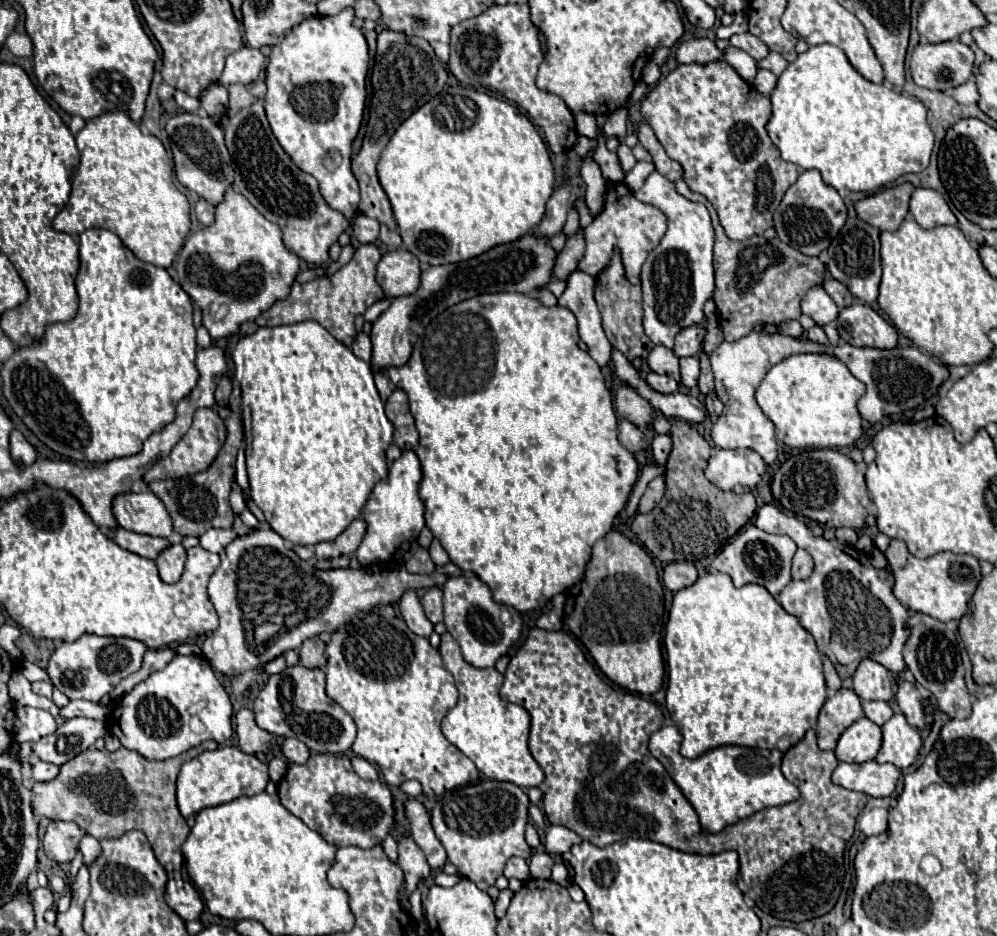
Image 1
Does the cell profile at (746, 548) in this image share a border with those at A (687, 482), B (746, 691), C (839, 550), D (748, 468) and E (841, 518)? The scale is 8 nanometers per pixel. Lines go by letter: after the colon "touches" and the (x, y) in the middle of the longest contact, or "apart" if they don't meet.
A: touches (728, 540)
B: touches (745, 583)
C: touches (775, 533)
D: apart
E: apart

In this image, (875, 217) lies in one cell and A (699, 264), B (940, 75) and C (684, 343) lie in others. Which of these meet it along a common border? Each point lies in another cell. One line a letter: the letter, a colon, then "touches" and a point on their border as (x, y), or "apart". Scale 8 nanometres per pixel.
A: apart
B: apart
C: apart

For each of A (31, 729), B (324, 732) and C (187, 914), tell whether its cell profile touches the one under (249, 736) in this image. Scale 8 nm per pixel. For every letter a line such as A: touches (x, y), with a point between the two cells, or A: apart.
A: apart
B: touches (262, 727)
C: apart

